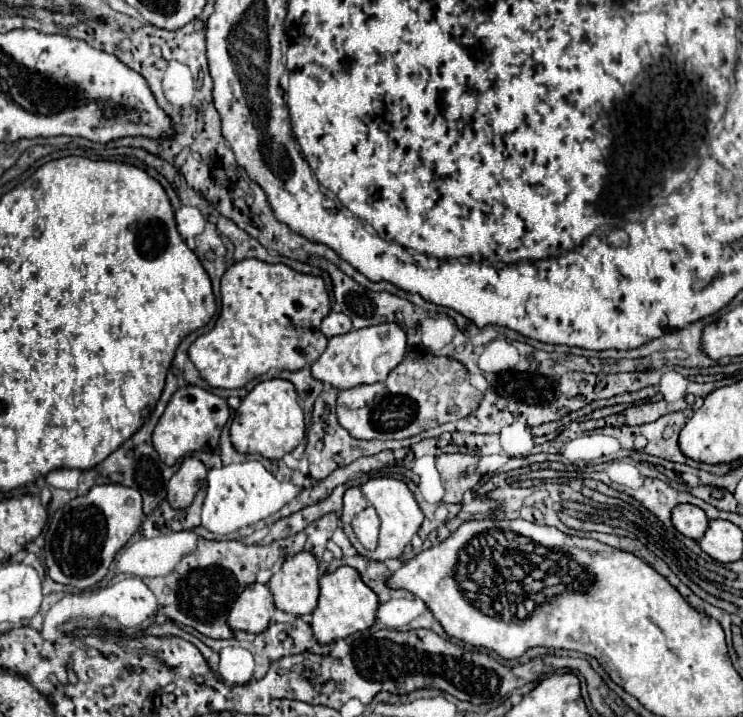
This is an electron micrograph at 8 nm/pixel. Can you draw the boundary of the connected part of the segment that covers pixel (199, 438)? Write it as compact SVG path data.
M196 385L180 387L172 395L164 415L160 417L152 433L152 443L166 465L174 465L178 459L194 451L216 451L222 427L226 425L228 417L230 417L230 407L226 399Z

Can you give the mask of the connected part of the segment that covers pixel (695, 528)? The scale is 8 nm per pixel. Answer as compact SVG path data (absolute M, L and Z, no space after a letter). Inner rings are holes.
M684 503L684 505L676 505L672 509L672 523L682 535L700 541L700 537L704 537L704 533L706 533L708 517L700 507Z

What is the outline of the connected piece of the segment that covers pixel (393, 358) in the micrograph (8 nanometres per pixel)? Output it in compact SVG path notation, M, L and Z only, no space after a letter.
M382 323L364 329L352 329L344 335L328 339L326 351L312 363L312 377L338 389L348 389L360 383L384 381L388 373L402 361L406 353L406 333L396 323Z

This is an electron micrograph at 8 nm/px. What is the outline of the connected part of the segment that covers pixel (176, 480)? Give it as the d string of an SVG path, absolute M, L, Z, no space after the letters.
M186 457L180 469L168 481L168 503L174 509L186 509L194 501L206 473L208 469L200 459Z

